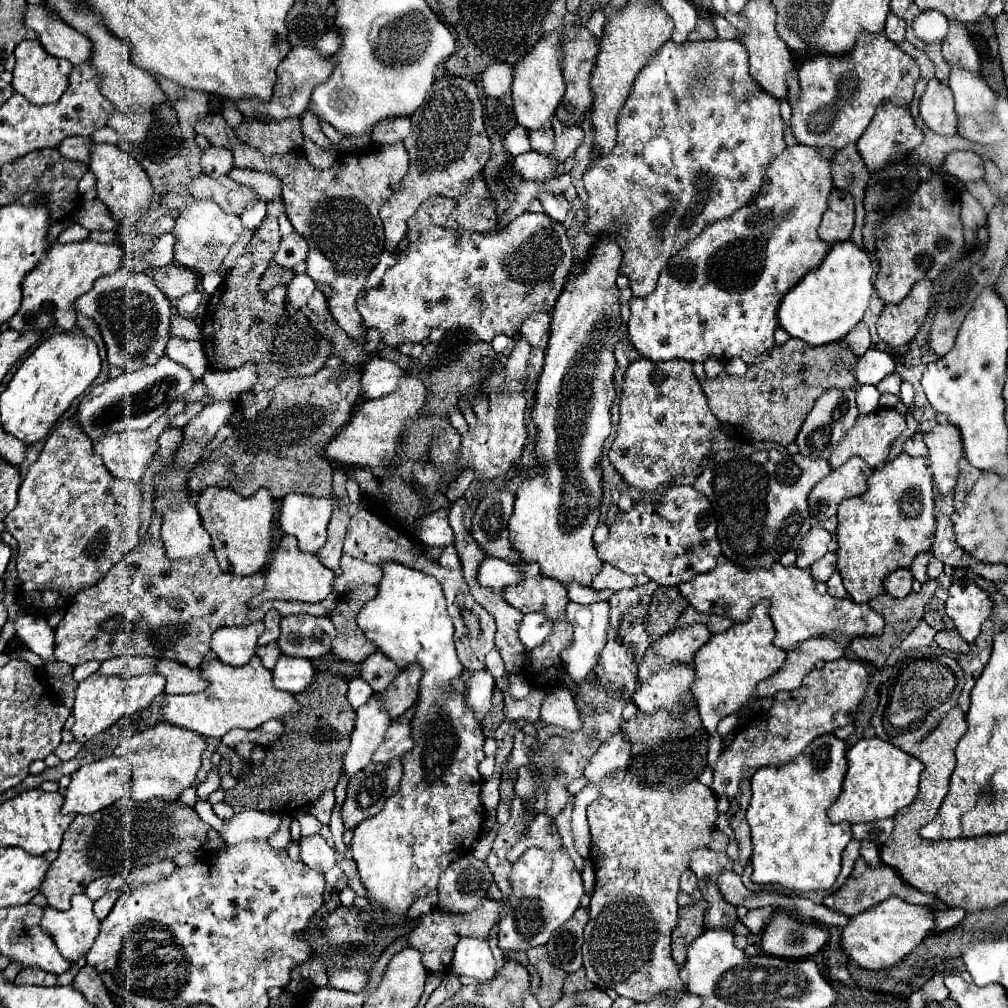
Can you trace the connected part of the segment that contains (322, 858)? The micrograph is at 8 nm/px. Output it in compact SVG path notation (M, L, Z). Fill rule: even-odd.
M321 834L301 838L299 846L301 846L301 860L319 872L327 872L337 862L335 850L329 848L329 844L323 840Z

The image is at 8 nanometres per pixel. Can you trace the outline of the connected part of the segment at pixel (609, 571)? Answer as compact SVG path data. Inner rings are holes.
M603 564L603 570L595 576L595 580L591 582L591 588L595 588L595 590L605 590L605 588L609 588L609 590L617 592L617 590L633 588L633 586L645 584L645 582L649 582L647 576L641 576L641 578L629 576L629 574L621 572L619 568L611 566L611 564Z

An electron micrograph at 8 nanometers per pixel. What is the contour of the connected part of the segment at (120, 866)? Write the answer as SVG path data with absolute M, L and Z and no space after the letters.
M121 798L91 816L75 816L59 848L59 856L49 866L39 892L47 898L47 906L67 910L71 896L85 892L89 882L115 872L127 874L139 862L145 866L157 860L171 860L183 850L199 850L207 840L207 830L209 826L197 816L197 812L181 800L131 802L129 798Z

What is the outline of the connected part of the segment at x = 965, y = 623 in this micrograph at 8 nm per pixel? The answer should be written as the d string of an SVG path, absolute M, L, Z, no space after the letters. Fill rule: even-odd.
M953 584L949 588L945 612L965 642L975 642L981 632L981 624L991 616L991 610L993 602L981 588L959 584Z

